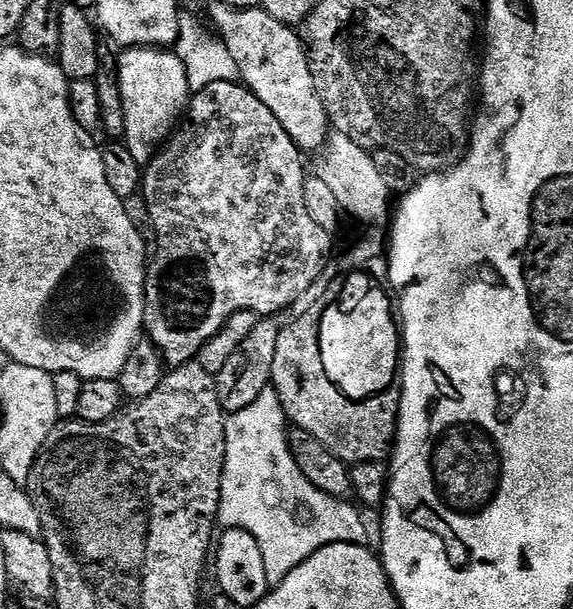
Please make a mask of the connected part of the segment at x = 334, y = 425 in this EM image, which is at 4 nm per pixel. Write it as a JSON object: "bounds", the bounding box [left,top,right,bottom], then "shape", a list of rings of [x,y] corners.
{"bounds":[272,312,402,466],"shape":[[[314,312],[300,314],[289,321],[291,324],[279,331],[276,338],[276,362],[272,362],[272,387],[280,398],[287,421],[298,427],[299,433],[311,440],[320,442],[338,459],[348,466],[364,462],[382,462],[391,455],[392,445],[398,430],[398,403],[402,397],[397,387],[391,386],[378,396],[367,400],[349,400],[329,378],[321,365],[321,352],[318,349],[319,317]]]}

